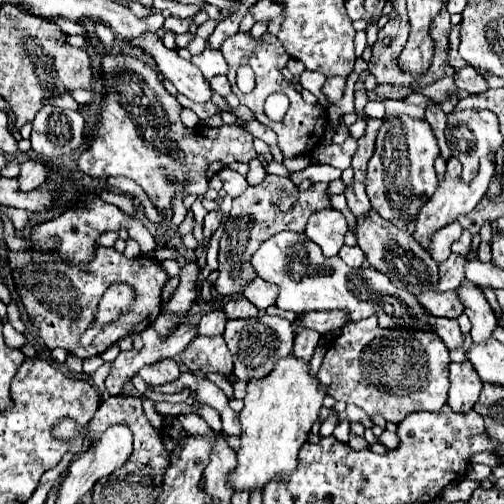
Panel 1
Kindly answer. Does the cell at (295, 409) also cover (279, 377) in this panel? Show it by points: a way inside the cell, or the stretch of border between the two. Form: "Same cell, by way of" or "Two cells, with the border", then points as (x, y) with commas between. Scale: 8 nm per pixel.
Same cell, by way of (282, 394)

